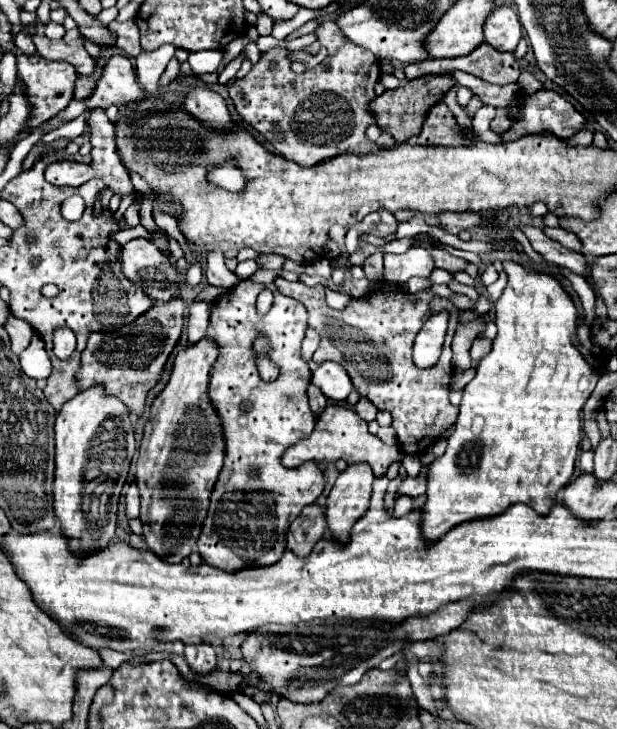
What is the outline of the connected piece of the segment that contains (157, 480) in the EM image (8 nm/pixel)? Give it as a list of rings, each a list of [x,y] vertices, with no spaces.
[[[201,338],[177,352],[171,378],[165,388],[151,402],[151,418],[145,424],[139,458],[137,458],[137,484],[141,490],[141,520],[147,526],[143,530],[147,548],[167,562],[181,562],[195,550],[195,542],[201,534],[203,520],[209,508],[209,496],[213,484],[223,468],[225,460],[225,438],[221,418],[209,398],[209,370],[217,360],[219,348],[215,340]]]

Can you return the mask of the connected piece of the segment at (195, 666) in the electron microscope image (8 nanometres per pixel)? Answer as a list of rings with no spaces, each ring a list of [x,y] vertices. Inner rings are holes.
[[[205,642],[187,644],[187,648],[185,648],[185,660],[189,662],[189,668],[195,674],[209,674],[211,670],[215,670],[215,652]]]

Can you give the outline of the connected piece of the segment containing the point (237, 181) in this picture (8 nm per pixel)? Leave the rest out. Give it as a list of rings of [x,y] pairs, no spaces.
[[[225,164],[225,166],[217,168],[217,170],[211,170],[209,180],[213,184],[219,184],[221,188],[231,190],[231,192],[241,192],[241,188],[245,186],[243,174],[239,170],[235,170],[235,168],[231,168],[231,164]]]

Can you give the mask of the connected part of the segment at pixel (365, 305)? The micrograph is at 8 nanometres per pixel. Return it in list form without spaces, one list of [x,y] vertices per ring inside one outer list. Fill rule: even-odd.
[[[279,276],[275,278],[275,286],[281,294],[299,300],[307,308],[311,316],[309,328],[317,328],[321,334],[315,362],[339,362],[345,370],[349,370],[353,386],[361,398],[369,398],[379,410],[391,412],[393,428],[403,452],[421,454],[431,446],[435,438],[439,438],[443,430],[451,428],[457,418],[457,408],[453,408],[449,402],[449,382],[453,376],[451,340],[459,324],[459,310],[451,304],[451,300],[433,296],[427,290],[419,294],[407,294],[397,286],[379,282],[375,294],[353,300],[353,306],[337,312],[327,306],[323,284],[305,286],[303,282],[287,282]],[[443,310],[449,312],[449,330],[439,362],[431,368],[417,368],[411,360],[415,334],[421,330],[429,316]]]

